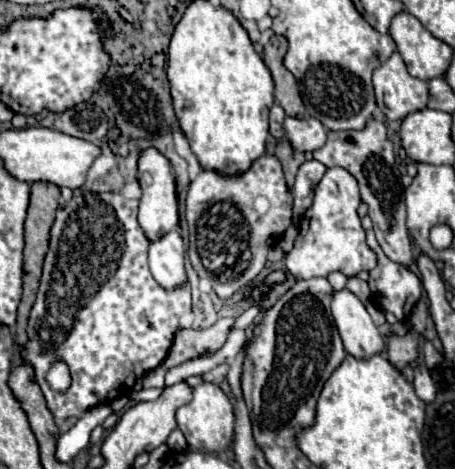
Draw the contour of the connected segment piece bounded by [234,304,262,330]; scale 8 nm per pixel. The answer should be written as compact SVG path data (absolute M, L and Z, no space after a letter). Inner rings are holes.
M260 304L250 306L250 308L248 308L244 314L240 314L240 316L236 318L234 328L244 328L244 330L246 330L246 328L252 324L252 320L254 320L254 318L260 314L260 310L262 310L262 308L260 308Z

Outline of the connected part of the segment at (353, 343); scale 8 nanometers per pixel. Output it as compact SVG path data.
M348 288L334 292L332 316L344 348L354 358L370 358L384 350L384 340L360 298Z

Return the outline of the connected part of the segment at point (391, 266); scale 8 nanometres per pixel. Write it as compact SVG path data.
M372 230L366 232L366 240L378 254L378 266L374 270L370 270L370 278L368 278L370 290L376 298L376 304L382 310L392 312L402 322L410 316L414 304L422 296L420 278L406 266L392 262L382 252Z

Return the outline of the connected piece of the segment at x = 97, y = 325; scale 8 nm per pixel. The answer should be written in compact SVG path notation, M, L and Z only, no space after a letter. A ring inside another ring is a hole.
M76 192L70 202L60 204L50 232L50 250L46 252L38 298L30 312L28 342L22 348L22 356L34 366L36 382L56 418L78 418L98 404L130 396L134 384L164 362L180 330L180 318L192 313L190 284L184 282L172 290L162 288L148 268L146 250L148 238L138 224L138 200L124 200L114 192ZM56 358L62 358L72 374L72 386L66 394L54 392L46 382L46 372Z

